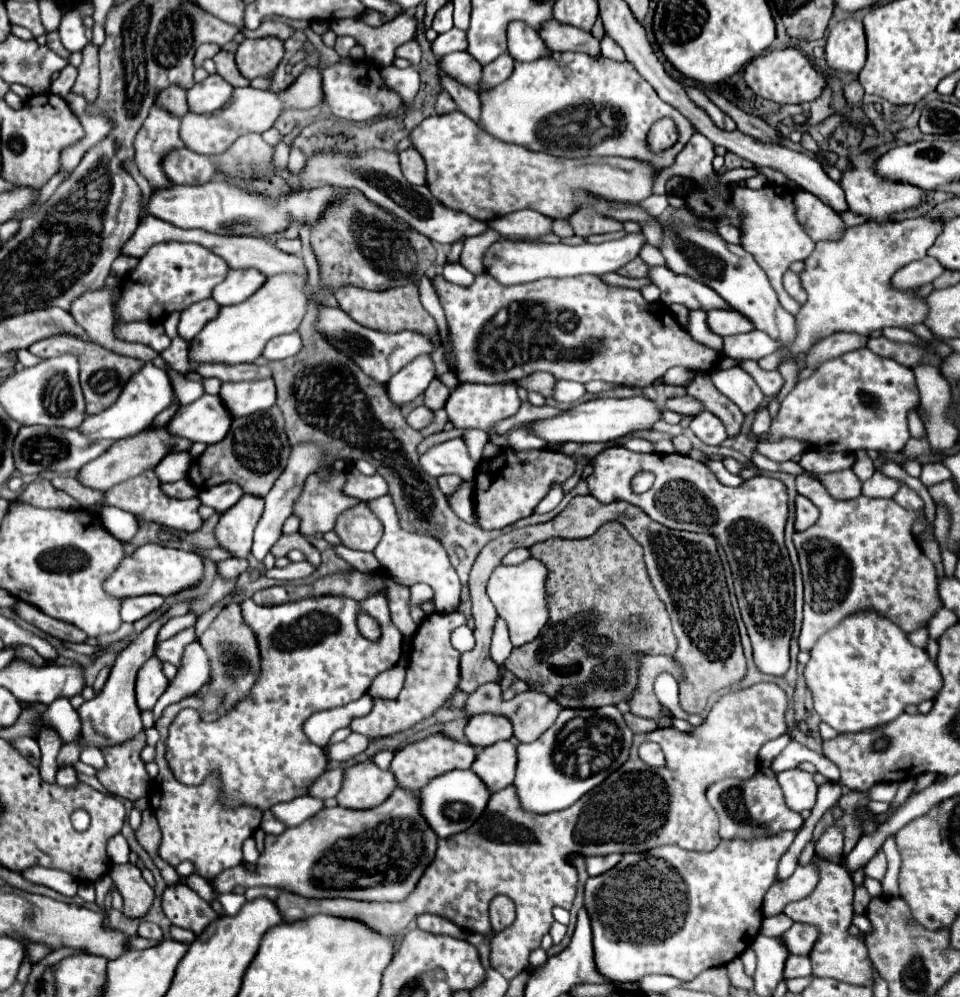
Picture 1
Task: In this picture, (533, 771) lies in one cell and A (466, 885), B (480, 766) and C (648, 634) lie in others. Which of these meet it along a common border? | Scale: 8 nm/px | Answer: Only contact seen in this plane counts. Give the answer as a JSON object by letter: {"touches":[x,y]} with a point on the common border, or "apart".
{"A":{"touches":[578,799]},"B":{"touches":[515,766]},"C":{"touches":[589,707]}}

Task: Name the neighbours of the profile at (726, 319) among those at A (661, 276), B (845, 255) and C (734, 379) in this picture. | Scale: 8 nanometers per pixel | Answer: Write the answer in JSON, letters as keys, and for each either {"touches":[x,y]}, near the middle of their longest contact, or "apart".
{"A":{"touches":[720,308]},"B":{"touches":[738,334]},"C":"apart"}

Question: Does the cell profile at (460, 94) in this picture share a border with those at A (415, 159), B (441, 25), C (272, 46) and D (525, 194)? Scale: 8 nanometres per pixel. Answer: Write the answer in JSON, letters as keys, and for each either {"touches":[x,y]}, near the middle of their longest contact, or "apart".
{"A":"apart","B":"apart","C":"apart","D":{"touches":[467,116]}}

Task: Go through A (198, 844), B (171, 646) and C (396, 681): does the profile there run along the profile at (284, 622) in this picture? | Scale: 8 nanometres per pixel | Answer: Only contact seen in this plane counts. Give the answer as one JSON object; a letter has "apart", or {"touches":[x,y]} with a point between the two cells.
{"A":{"touches":[206,777]},"B":"apart","C":{"touches":[383,671]}}

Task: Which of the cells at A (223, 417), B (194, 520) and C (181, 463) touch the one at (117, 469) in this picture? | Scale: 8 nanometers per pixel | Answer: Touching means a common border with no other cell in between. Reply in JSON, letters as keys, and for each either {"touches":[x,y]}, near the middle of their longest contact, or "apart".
{"A":{"touches":[177,436]},"B":{"touches":[129,478]},"C":{"touches":[167,454]}}

